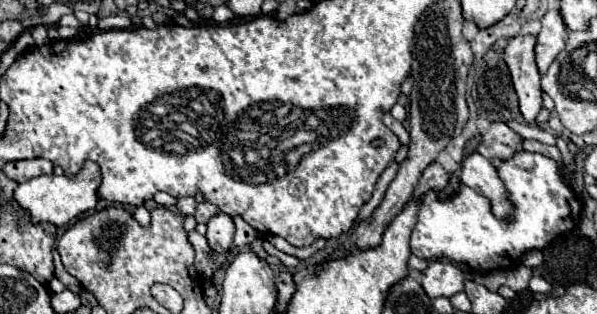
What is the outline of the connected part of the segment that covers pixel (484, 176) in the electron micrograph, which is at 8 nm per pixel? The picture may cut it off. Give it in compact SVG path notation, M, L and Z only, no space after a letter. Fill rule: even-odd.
M478 152L464 158L460 182L474 188L480 194L484 194L486 198L490 198L492 212L498 218L504 218L512 212L512 204L508 202L508 194L504 190L502 180L498 178L496 168L490 164L490 160L480 156Z

